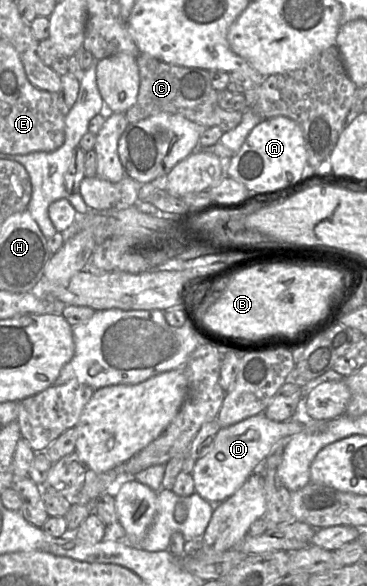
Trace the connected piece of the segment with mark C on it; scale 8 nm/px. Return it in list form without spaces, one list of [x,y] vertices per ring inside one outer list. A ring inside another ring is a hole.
[[[147,53],[137,56],[137,64],[139,90],[136,103],[124,113],[128,123],[159,113],[171,113],[180,114],[205,128],[218,126],[223,132],[227,132],[241,122],[243,112],[226,111],[219,106],[219,92],[212,86],[209,70],[168,64]]]

